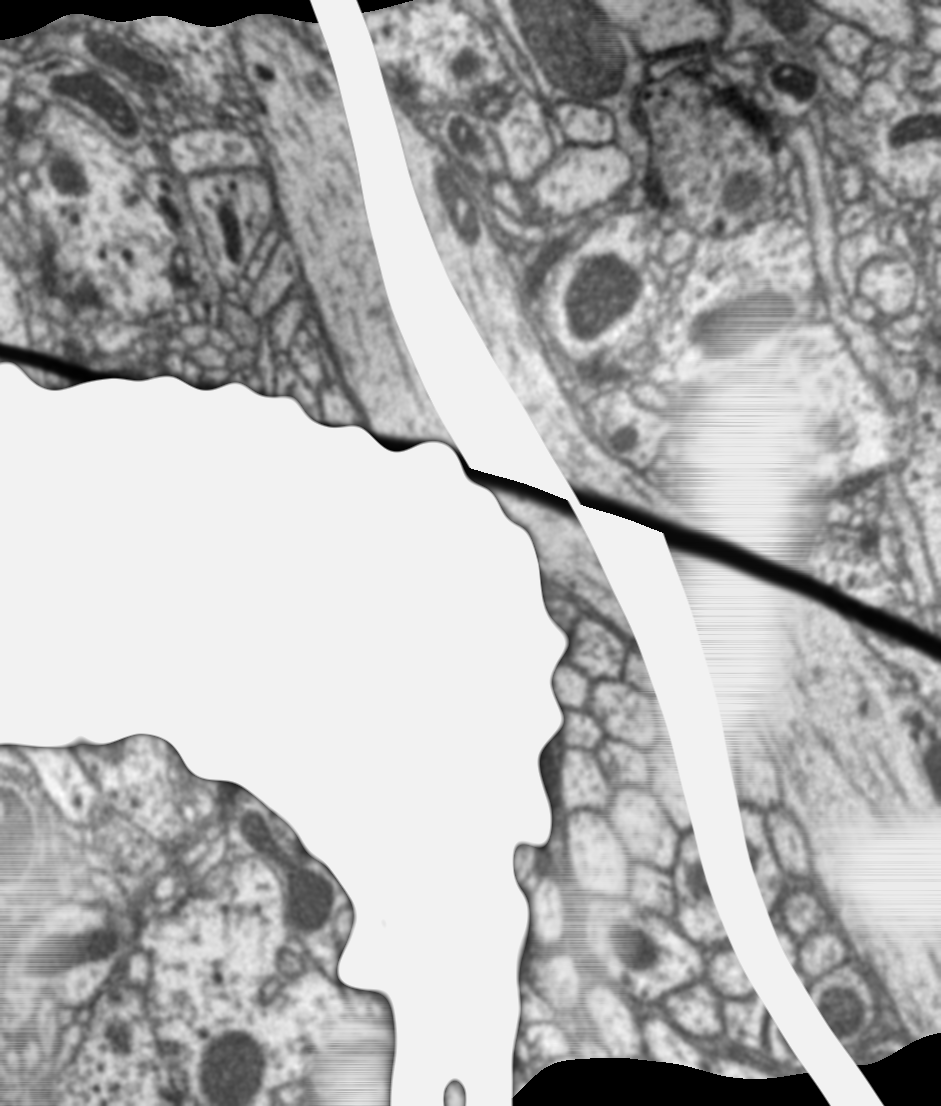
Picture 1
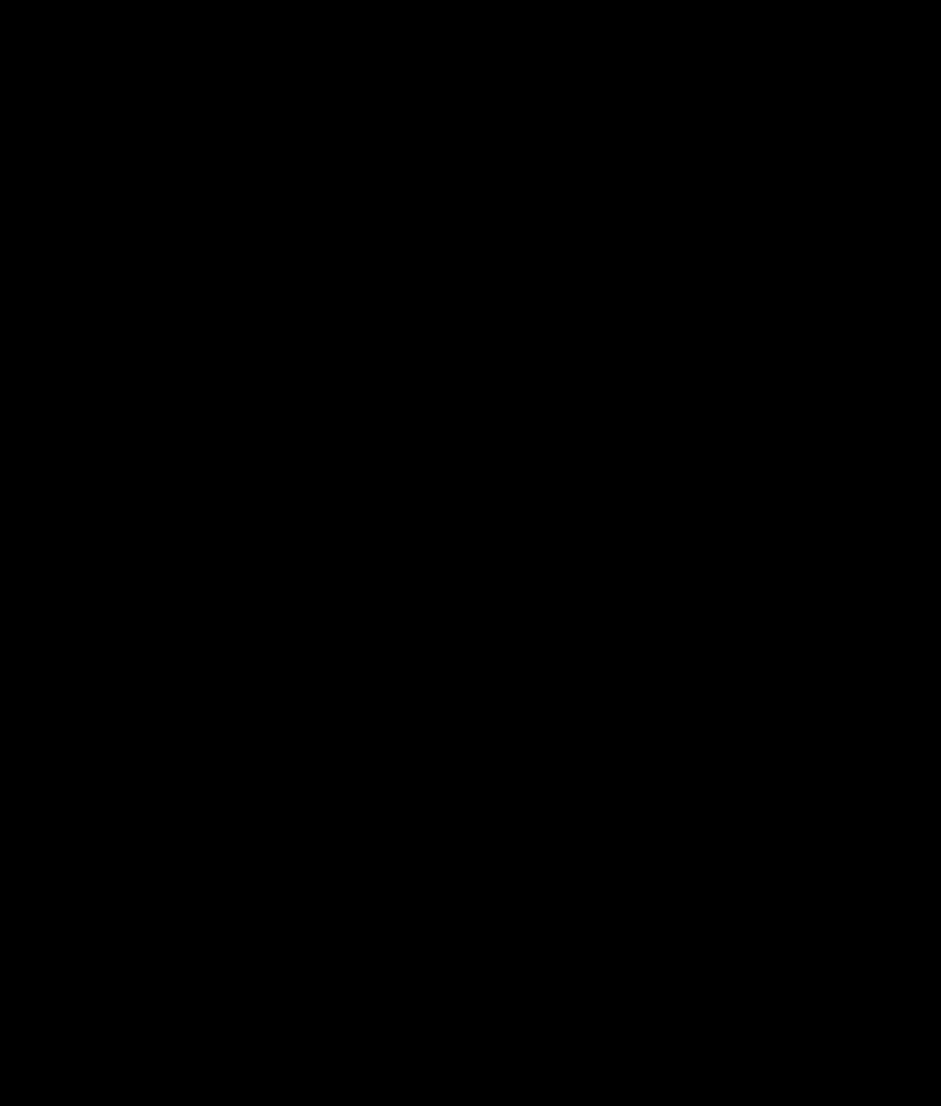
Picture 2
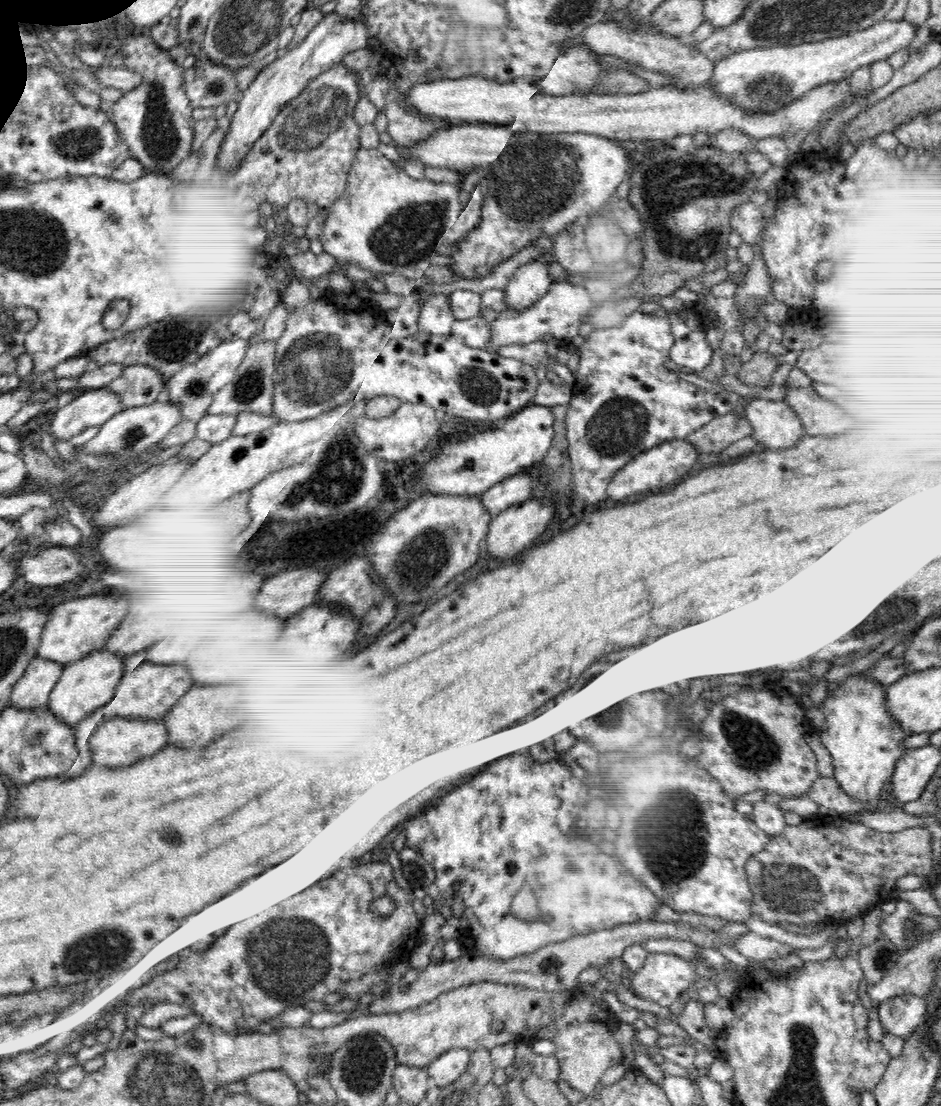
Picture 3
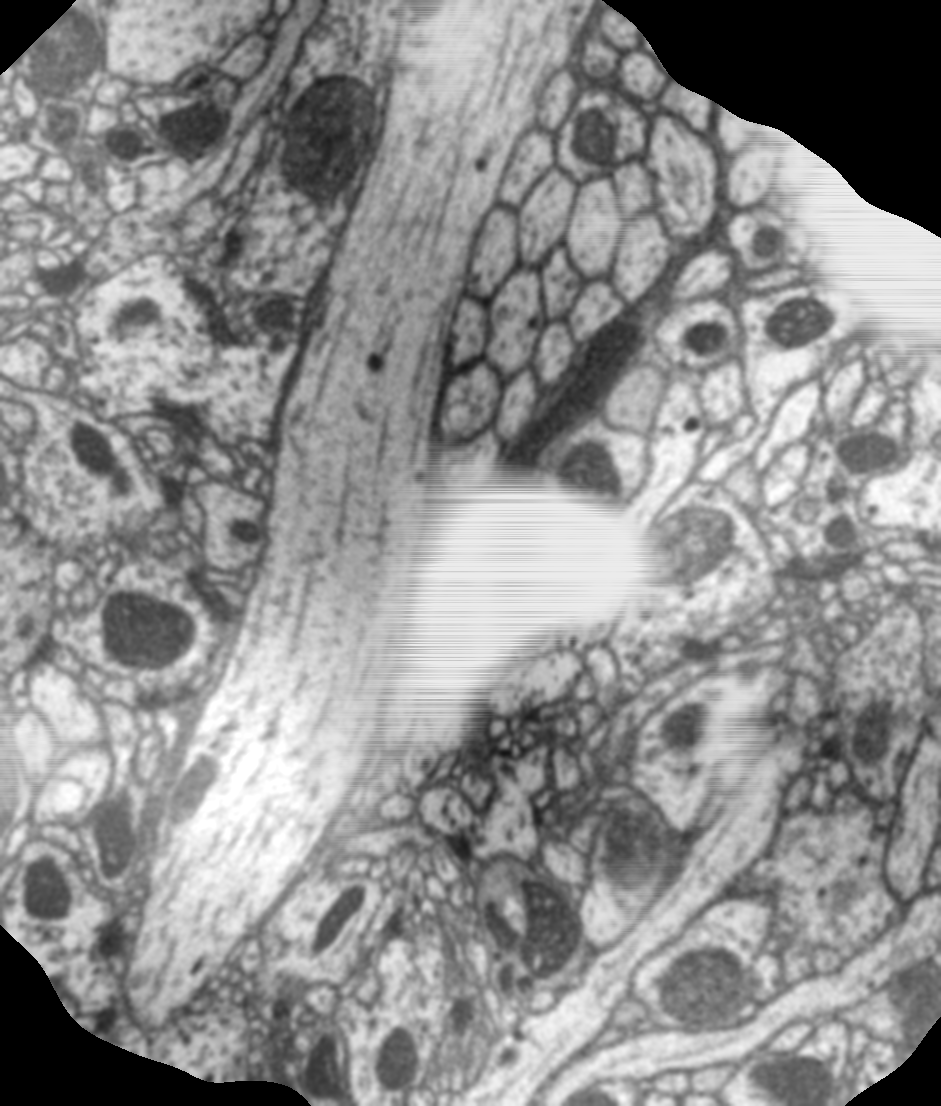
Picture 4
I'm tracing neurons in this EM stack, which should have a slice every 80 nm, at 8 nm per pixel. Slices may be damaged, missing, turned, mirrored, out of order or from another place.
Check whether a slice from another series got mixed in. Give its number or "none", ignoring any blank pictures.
none

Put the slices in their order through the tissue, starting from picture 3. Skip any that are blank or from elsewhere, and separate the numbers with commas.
3, 1, 4

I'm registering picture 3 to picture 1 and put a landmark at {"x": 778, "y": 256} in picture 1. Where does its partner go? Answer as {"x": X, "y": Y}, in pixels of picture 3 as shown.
{"x": 717, "y": 896}

